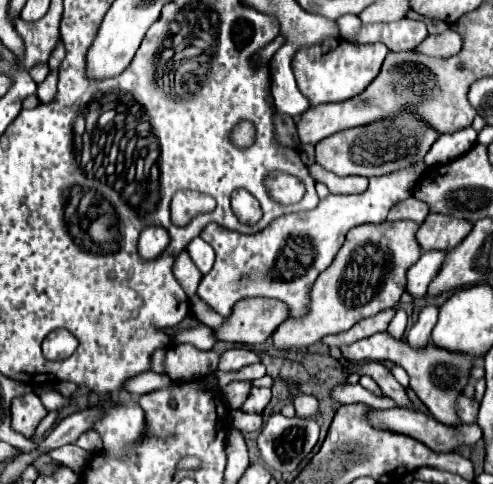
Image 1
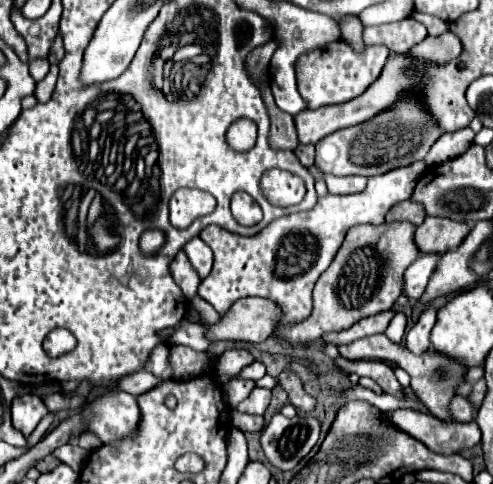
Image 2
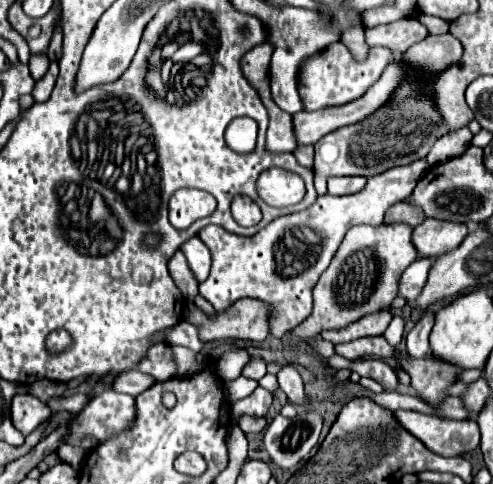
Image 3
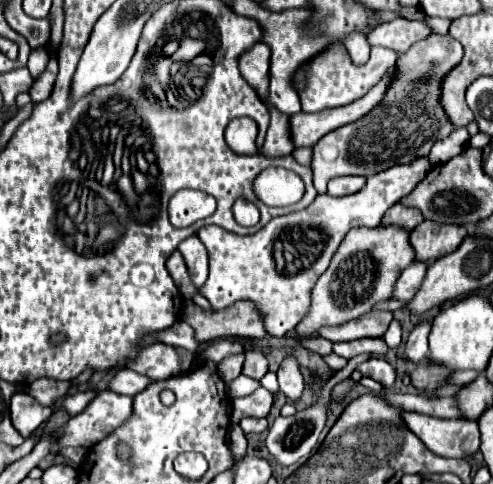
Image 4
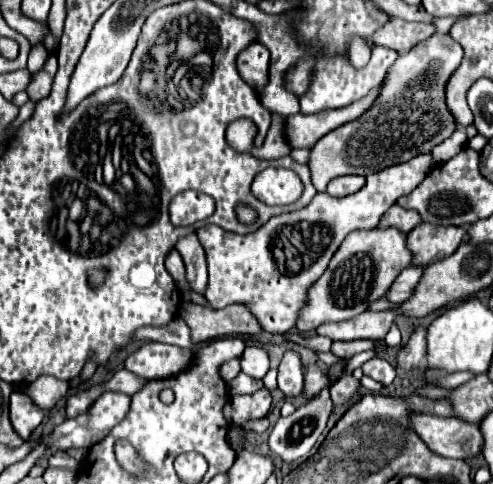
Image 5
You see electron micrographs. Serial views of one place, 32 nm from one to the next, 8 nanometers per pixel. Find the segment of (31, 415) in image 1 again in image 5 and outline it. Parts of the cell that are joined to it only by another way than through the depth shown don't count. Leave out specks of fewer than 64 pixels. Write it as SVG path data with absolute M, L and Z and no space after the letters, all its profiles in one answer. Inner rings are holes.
M12 392L12 396L10 396L10 422L20 438L28 440L32 430L46 416L48 416L48 412L40 412L40 408L36 408L24 392Z

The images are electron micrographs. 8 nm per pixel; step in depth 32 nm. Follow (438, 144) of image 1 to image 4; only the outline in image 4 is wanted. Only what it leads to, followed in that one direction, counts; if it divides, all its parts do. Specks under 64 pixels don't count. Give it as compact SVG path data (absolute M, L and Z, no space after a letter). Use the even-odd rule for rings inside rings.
M456 128L448 138L436 142L432 146L432 152L430 152L430 162L432 164L444 164L446 160L458 156L460 152L464 152L464 148L468 148L468 130L466 128Z

